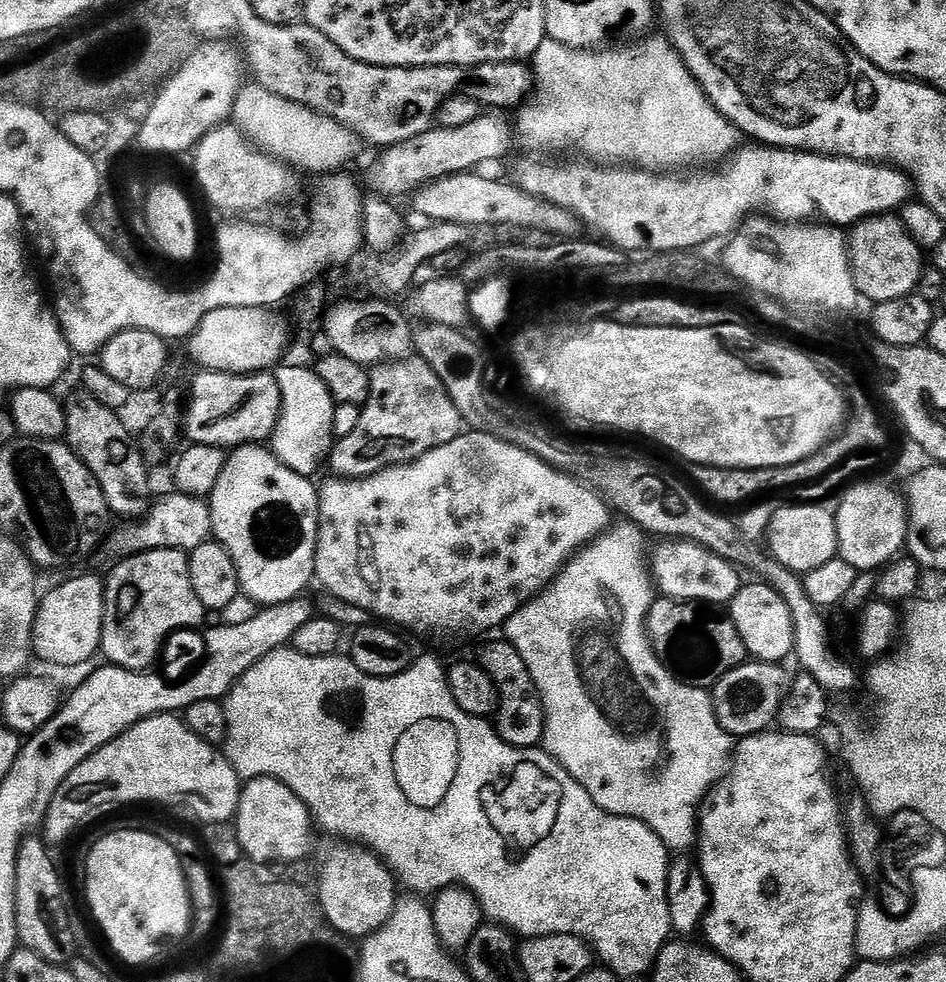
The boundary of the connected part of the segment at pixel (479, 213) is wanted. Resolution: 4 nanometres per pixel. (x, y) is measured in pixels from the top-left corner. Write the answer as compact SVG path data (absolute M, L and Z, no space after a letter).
M475 171L459 172L453 176L447 176L441 180L433 180L431 184L425 184L417 188L411 197L412 208L420 216L425 216L425 221L442 223L456 223L473 226L473 224L509 224L512 228L538 228L544 232L566 232L572 223L569 213L565 212L545 200L539 200L536 196L530 196L512 182L503 184L500 180L491 180L488 176L476 176Z

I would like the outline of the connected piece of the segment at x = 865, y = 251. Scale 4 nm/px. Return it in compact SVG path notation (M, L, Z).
M885 214L883 216L871 216L860 221L847 233L848 264L852 267L852 277L856 283L856 291L871 302L881 304L890 302L890 298L902 298L911 296L917 291L920 276L926 269L926 256L922 249L914 242L914 238L901 222L899 215Z

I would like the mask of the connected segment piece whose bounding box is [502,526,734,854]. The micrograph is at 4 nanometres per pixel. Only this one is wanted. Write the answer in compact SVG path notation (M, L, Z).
M635 526L624 527L628 528L613 527L610 534L597 537L588 547L577 552L540 595L535 596L526 606L522 606L504 623L502 632L508 643L515 646L518 654L522 654L522 662L526 662L542 698L546 714L543 747L548 755L553 756L560 766L584 787L586 794L590 794L590 798L594 798L594 802L602 810L642 822L651 832L658 834L660 841L669 850L676 854L684 854L687 853L684 851L691 844L693 847L698 840L698 809L705 803L712 789L728 775L734 760L734 738L726 730L722 730L714 714L711 691L695 688L693 684L684 684L676 679L665 668L663 660L652 651L652 641L648 639L646 631L646 617L652 608L654 586L646 575L645 563L643 566L640 560L646 536Z

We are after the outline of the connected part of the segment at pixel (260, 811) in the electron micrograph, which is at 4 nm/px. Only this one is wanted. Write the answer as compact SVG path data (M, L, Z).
M255 776L241 787L234 823L244 856L257 864L271 865L272 860L302 859L314 833L314 821L307 806L294 790L272 776Z

